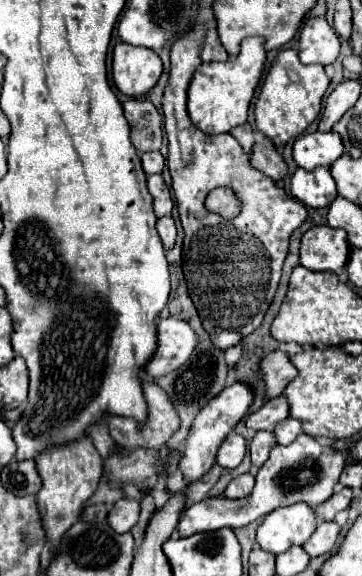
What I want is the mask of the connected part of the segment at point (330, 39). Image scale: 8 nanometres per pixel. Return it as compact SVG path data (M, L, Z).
M307 18L299 34L299 60L329 66L339 56L339 36L323 18Z

